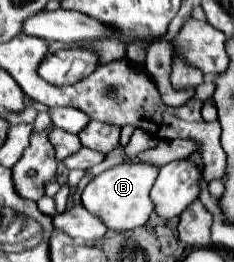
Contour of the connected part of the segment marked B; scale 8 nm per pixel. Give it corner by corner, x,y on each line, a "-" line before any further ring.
121,163
117,167
111,167
107,171
103,171
101,175
97,175
85,189
83,189
83,205
99,215
103,219
103,223
109,229
115,231
129,231
135,227
141,227
147,223
149,215
153,213
153,201
149,197
149,191
157,179
159,169
155,165
149,163

